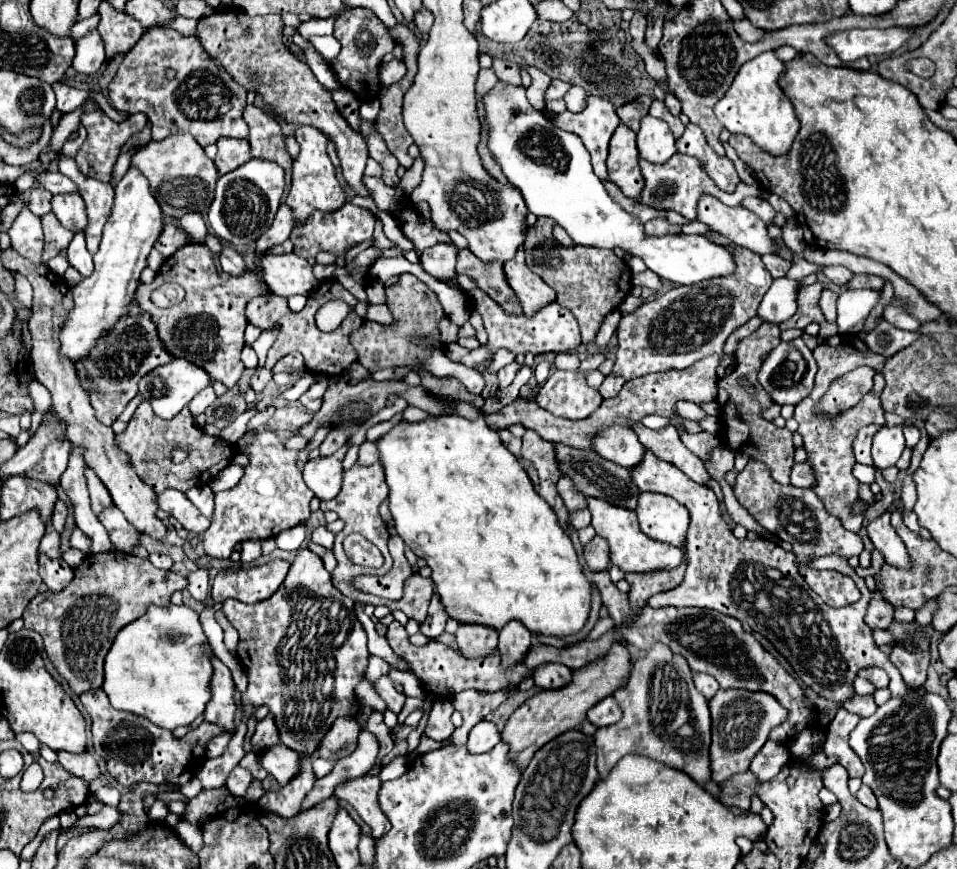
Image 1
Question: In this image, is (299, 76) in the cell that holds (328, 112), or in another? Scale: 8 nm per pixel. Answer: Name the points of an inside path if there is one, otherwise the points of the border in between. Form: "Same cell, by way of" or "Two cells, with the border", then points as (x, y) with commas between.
Same cell, by way of (329, 110), (305, 95)

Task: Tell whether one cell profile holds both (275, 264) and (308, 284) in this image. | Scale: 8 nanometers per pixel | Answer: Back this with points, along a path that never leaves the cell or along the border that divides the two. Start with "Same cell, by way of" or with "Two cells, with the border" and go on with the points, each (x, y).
Same cell, by way of (291, 273)

